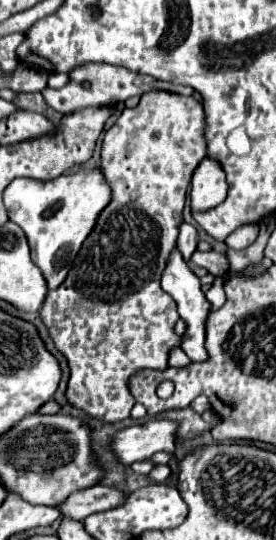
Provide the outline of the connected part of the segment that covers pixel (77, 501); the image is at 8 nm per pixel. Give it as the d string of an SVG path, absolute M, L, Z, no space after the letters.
M95 484L81 492L73 492L57 508L63 516L69 516L73 520L83 520L87 514L93 514L97 510L109 510L111 506L117 506L119 502L123 502L123 498L125 498L123 492L113 490L109 486Z

